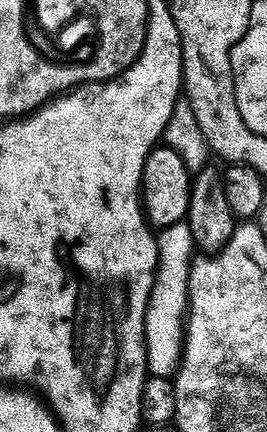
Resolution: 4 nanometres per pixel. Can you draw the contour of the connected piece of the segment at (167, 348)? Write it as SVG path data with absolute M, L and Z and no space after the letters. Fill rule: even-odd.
M189 225L172 226L160 234L160 263L154 294L146 313L146 368L149 377L173 379L182 365L186 344L186 319L190 308L190 267L196 257L194 233Z

